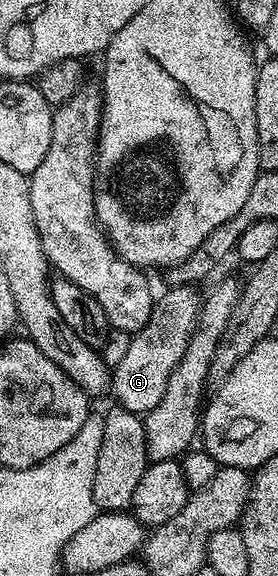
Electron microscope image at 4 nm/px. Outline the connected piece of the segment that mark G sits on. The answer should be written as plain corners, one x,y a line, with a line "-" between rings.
173,287
153,303
150,320
146,326
134,334
129,351
122,356
121,363
112,368
110,390
115,401
124,410
144,415
154,409
165,392
166,380
170,372
182,358
189,336
199,317
200,300
189,287

